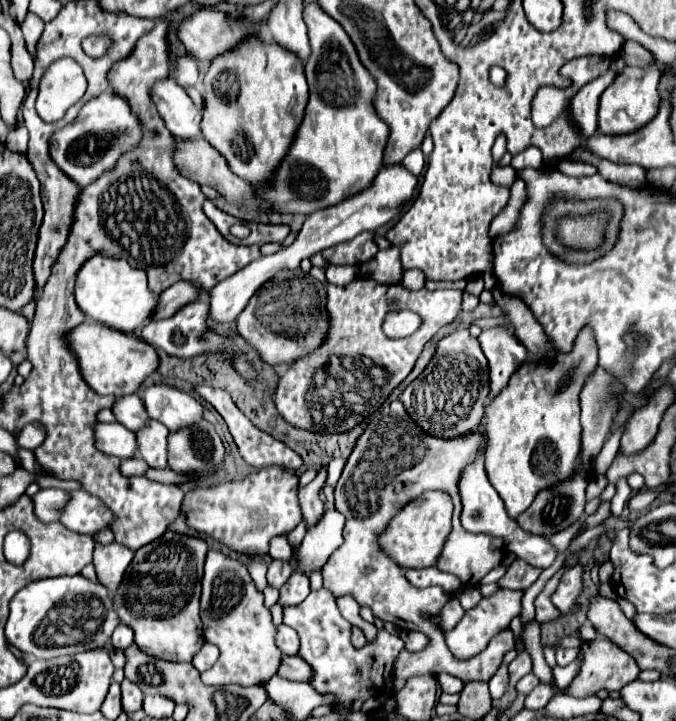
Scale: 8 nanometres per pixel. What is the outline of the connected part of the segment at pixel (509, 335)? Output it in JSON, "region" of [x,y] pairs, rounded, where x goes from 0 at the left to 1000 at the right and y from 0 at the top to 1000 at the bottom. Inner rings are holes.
{"region":[[[753,448],[714,459],[709,465],[709,476],[726,509],[726,545],[741,542],[762,512],[774,506],[774,501],[783,501],[780,484],[768,476]]]}

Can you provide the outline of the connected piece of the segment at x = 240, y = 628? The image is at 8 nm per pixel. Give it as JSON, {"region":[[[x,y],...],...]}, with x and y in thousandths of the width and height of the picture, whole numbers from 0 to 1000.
{"region":[[[327,764],[306,767],[297,825],[297,859],[303,889],[318,892],[327,903],[324,920],[297,933],[300,947],[351,947],[368,953],[389,950],[407,936],[419,906],[407,897],[407,867],[401,864],[401,850],[389,836],[389,822],[380,820],[365,786],[351,775],[330,770]]]}

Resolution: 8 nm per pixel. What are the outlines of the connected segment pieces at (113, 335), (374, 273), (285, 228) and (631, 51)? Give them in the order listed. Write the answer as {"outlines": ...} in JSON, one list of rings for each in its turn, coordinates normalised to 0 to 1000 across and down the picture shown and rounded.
{"outlines":[[[[129,442],[123,451],[111,454],[99,467],[108,490],[117,498],[126,528],[146,548],[197,548],[209,537],[209,531],[235,512],[232,484],[200,462],[179,462],[152,448]]],[[[578,343],[561,354],[555,354],[555,359],[549,359],[546,365],[537,365],[531,370],[531,379],[537,384],[555,387],[561,393],[578,395],[578,393],[593,393],[596,387],[596,368],[590,362],[590,345]]],[[[368,309],[371,326],[365,331],[345,331],[351,340],[386,340],[386,337],[416,337],[428,326],[428,312],[389,312]]],[[[925,57],[925,65],[919,68],[919,79],[922,79],[922,85],[928,90],[942,90],[942,93],[966,87],[963,74],[954,65],[948,65],[945,60],[939,60],[939,57]]]]}

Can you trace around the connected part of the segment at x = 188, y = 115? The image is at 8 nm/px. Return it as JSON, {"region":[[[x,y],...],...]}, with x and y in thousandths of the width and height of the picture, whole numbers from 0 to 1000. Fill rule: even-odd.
{"region":[[[256,110],[229,121],[229,146],[241,160],[247,179],[259,193],[280,196],[297,190],[297,154],[288,148],[283,135]]]}

